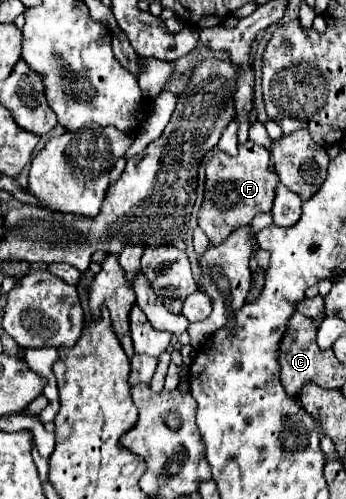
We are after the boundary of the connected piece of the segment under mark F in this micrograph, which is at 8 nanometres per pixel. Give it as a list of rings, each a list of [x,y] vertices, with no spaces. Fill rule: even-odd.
[[[246,141],[238,147],[236,157],[228,157],[224,151],[216,151],[206,163],[206,185],[204,201],[198,213],[198,225],[204,229],[212,245],[220,245],[234,229],[248,225],[254,215],[264,213],[272,207],[274,187],[278,177],[274,171],[268,171],[270,153],[254,141]]]

